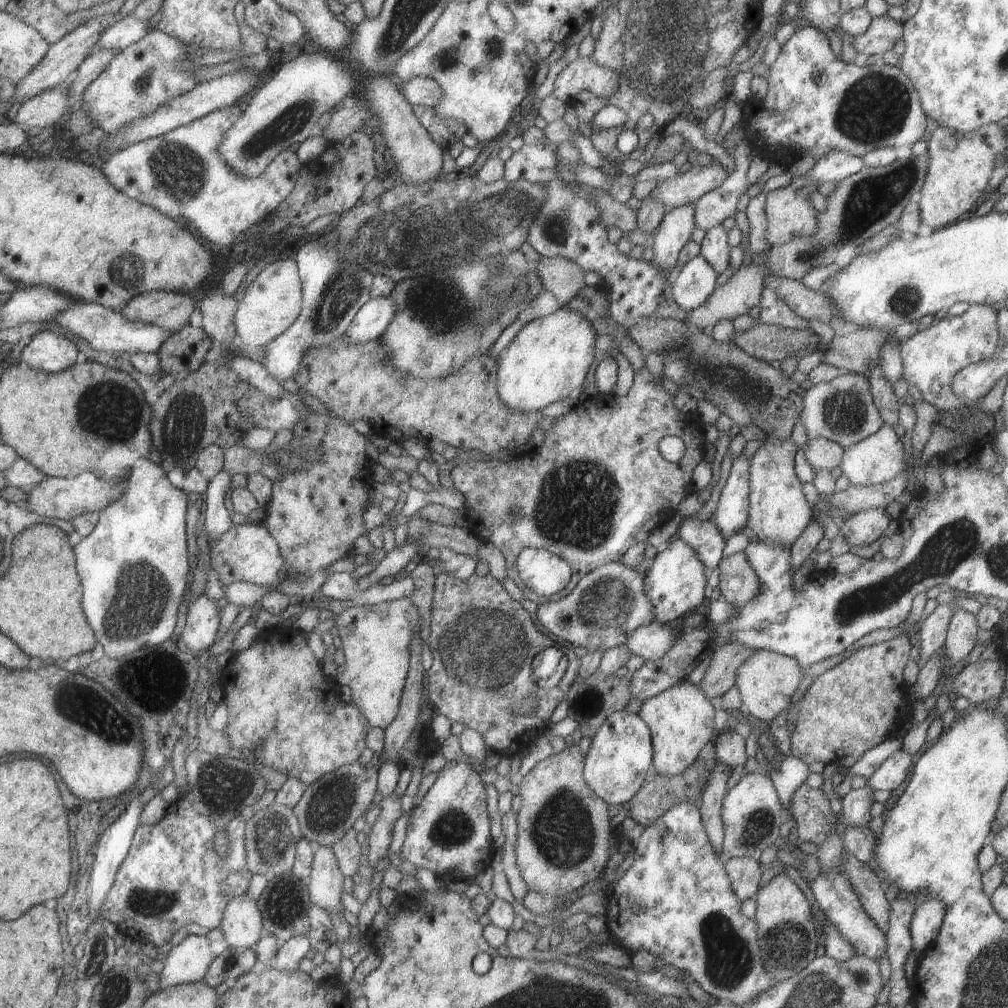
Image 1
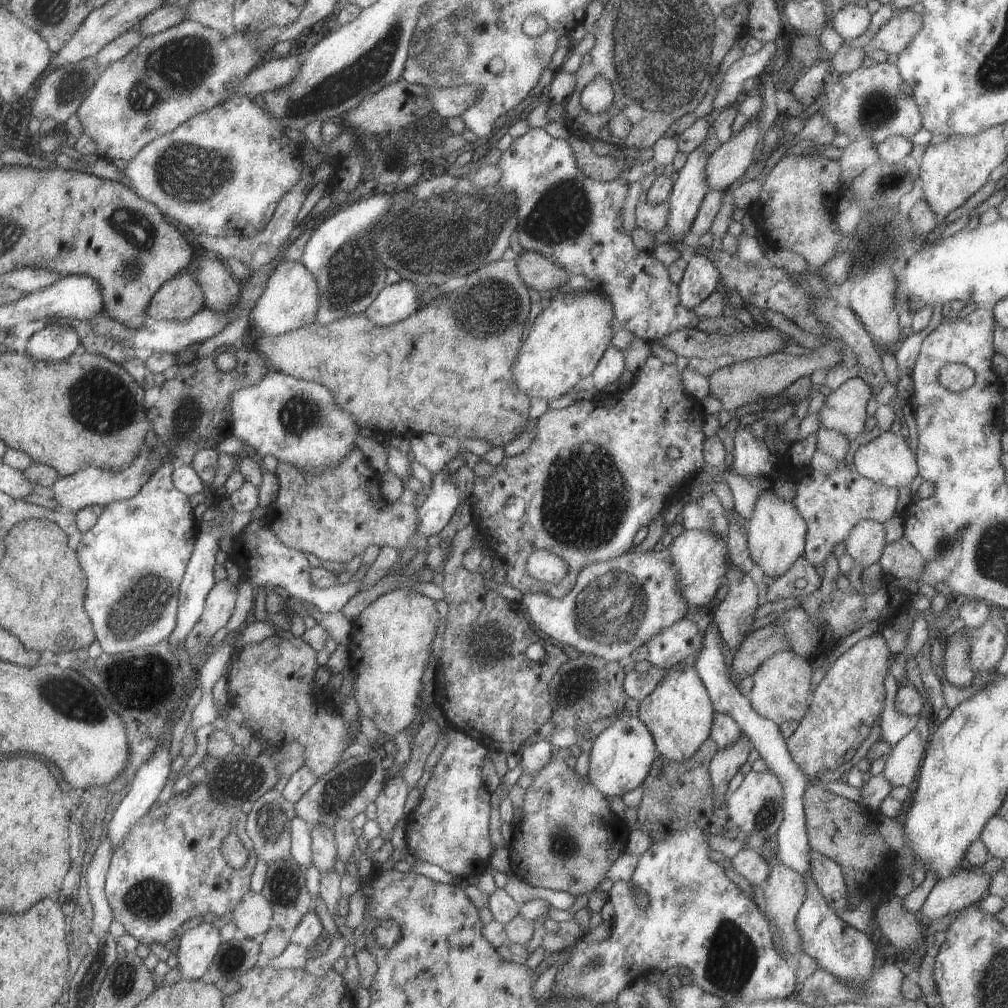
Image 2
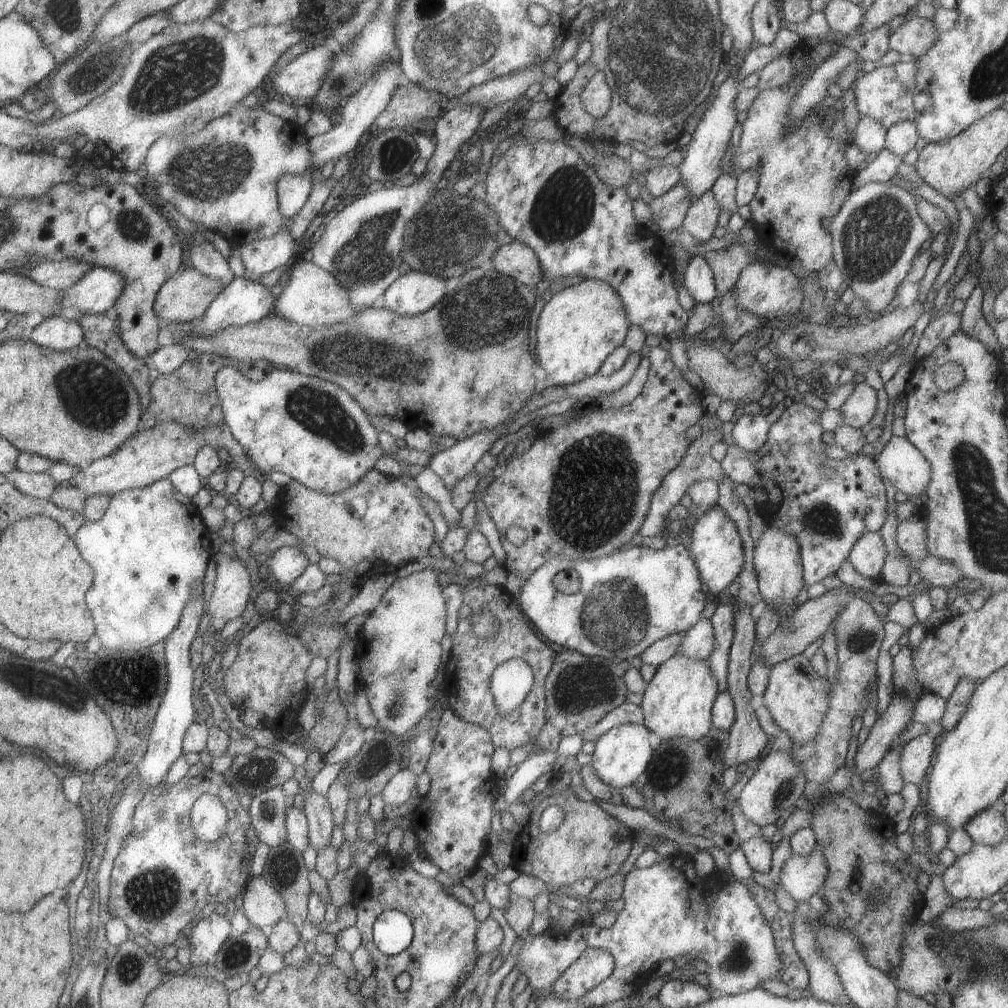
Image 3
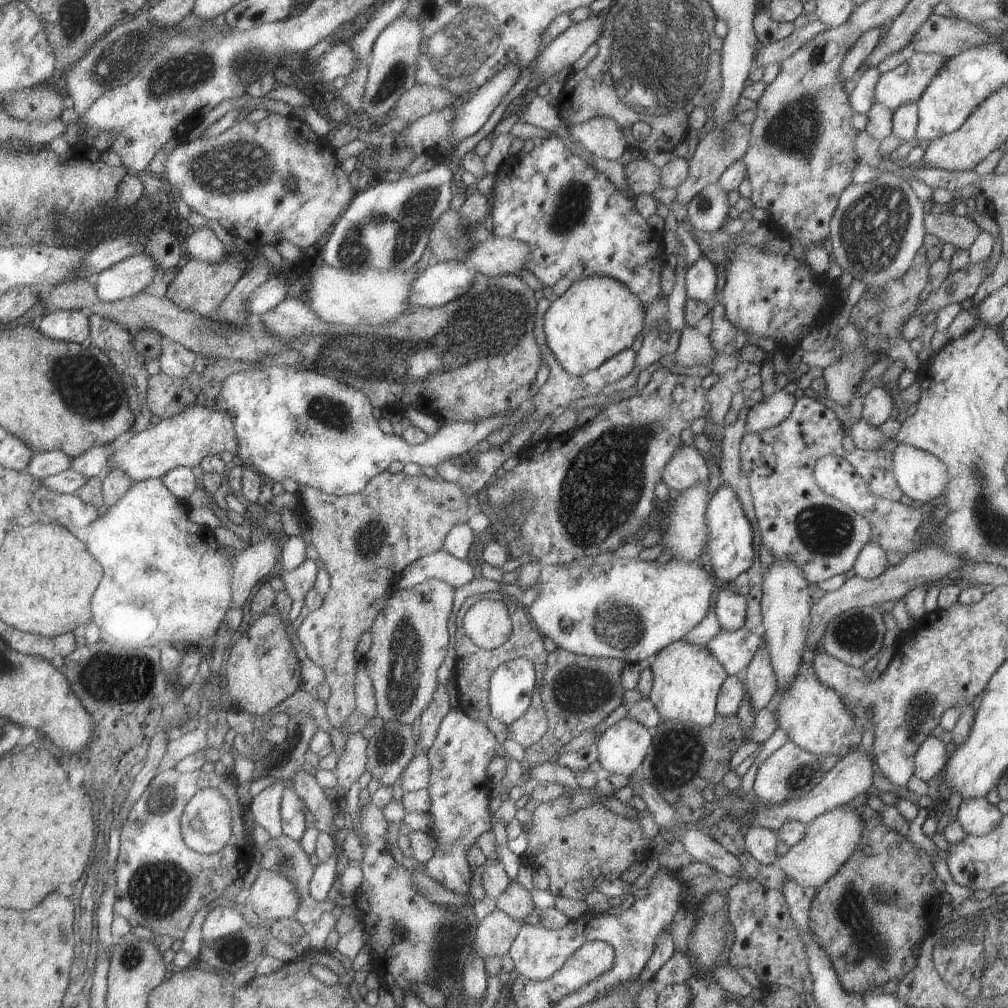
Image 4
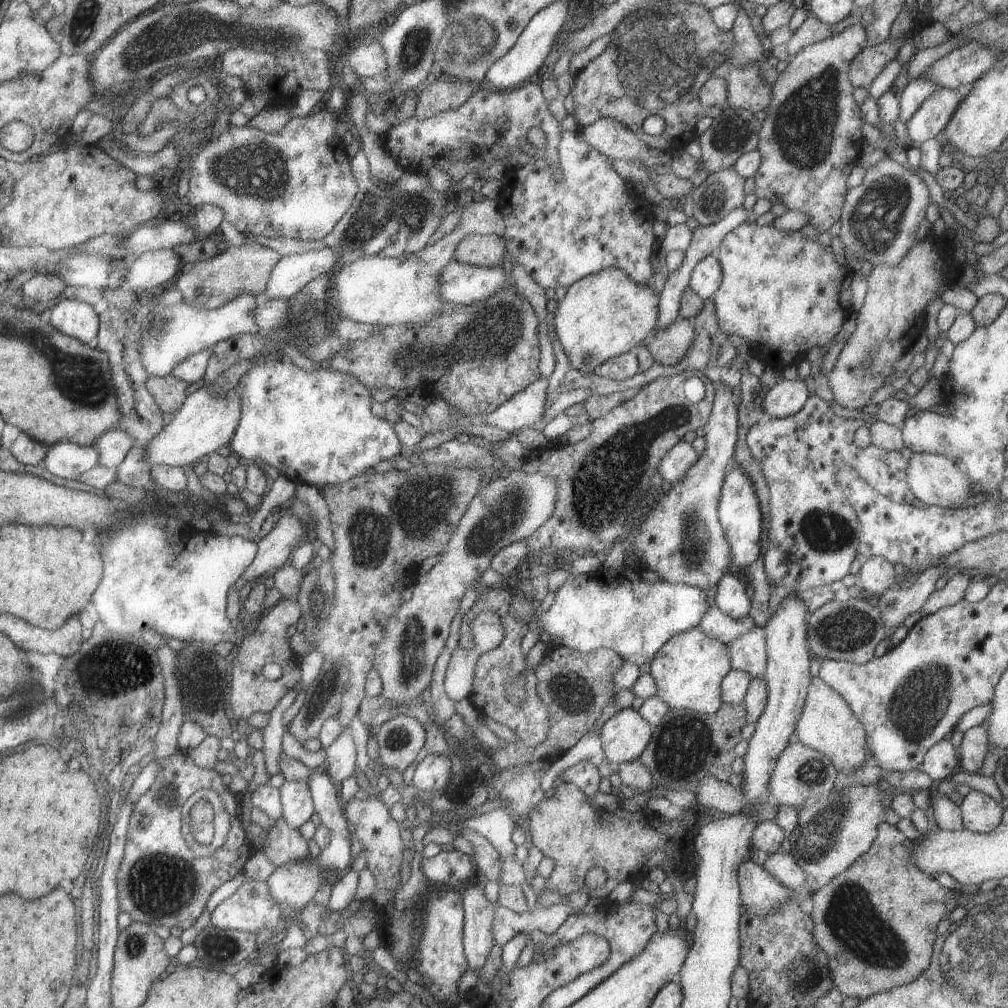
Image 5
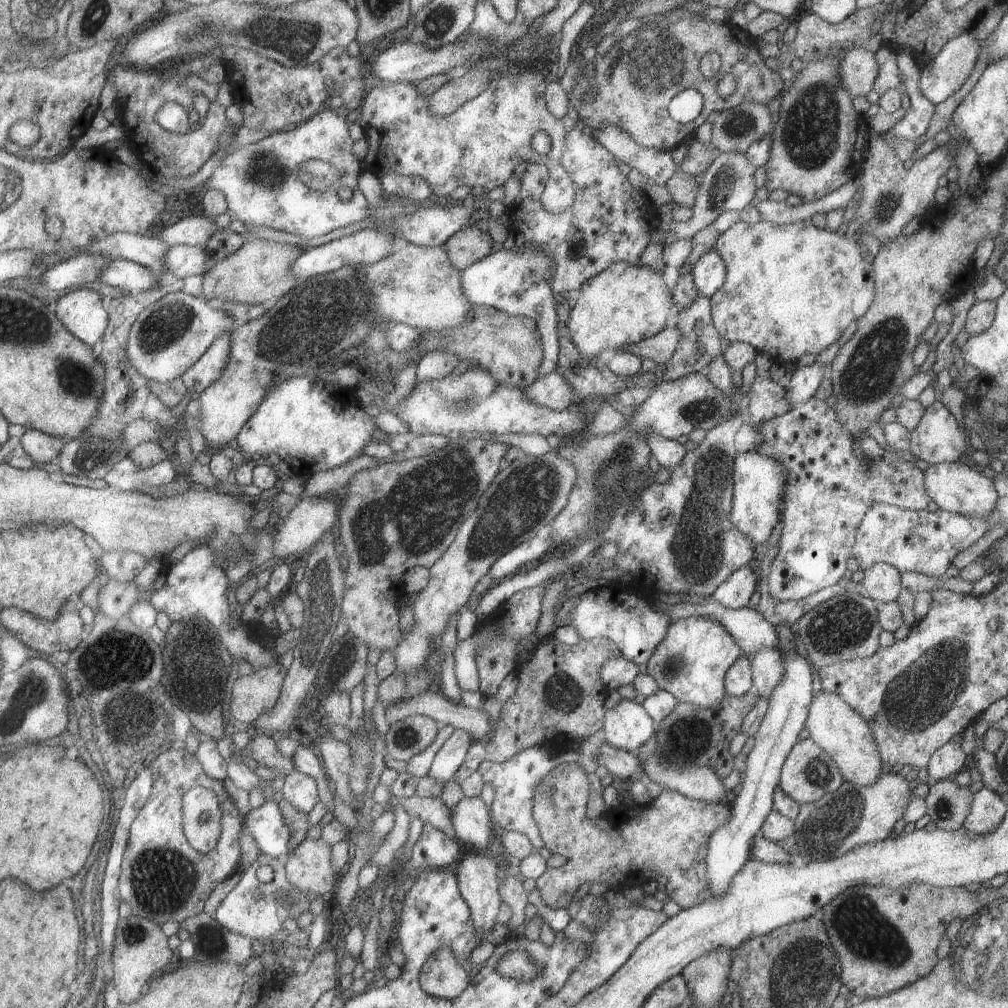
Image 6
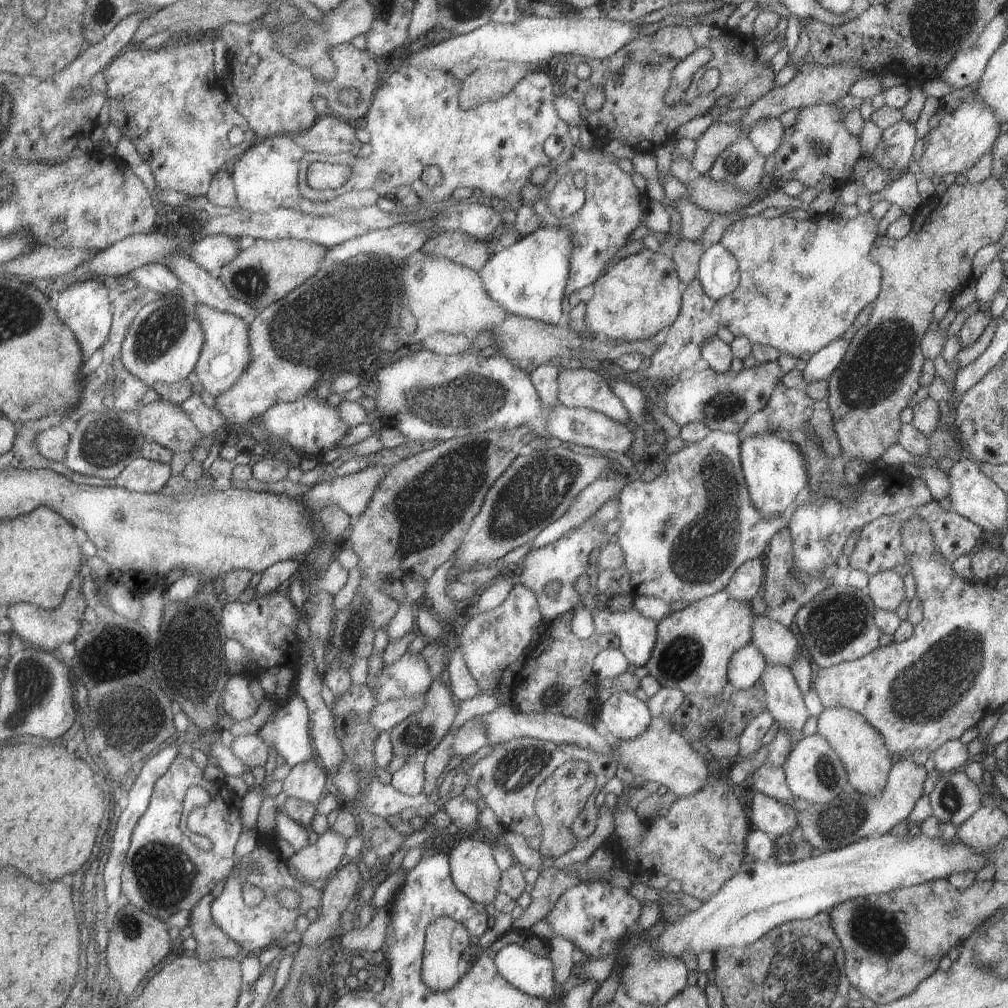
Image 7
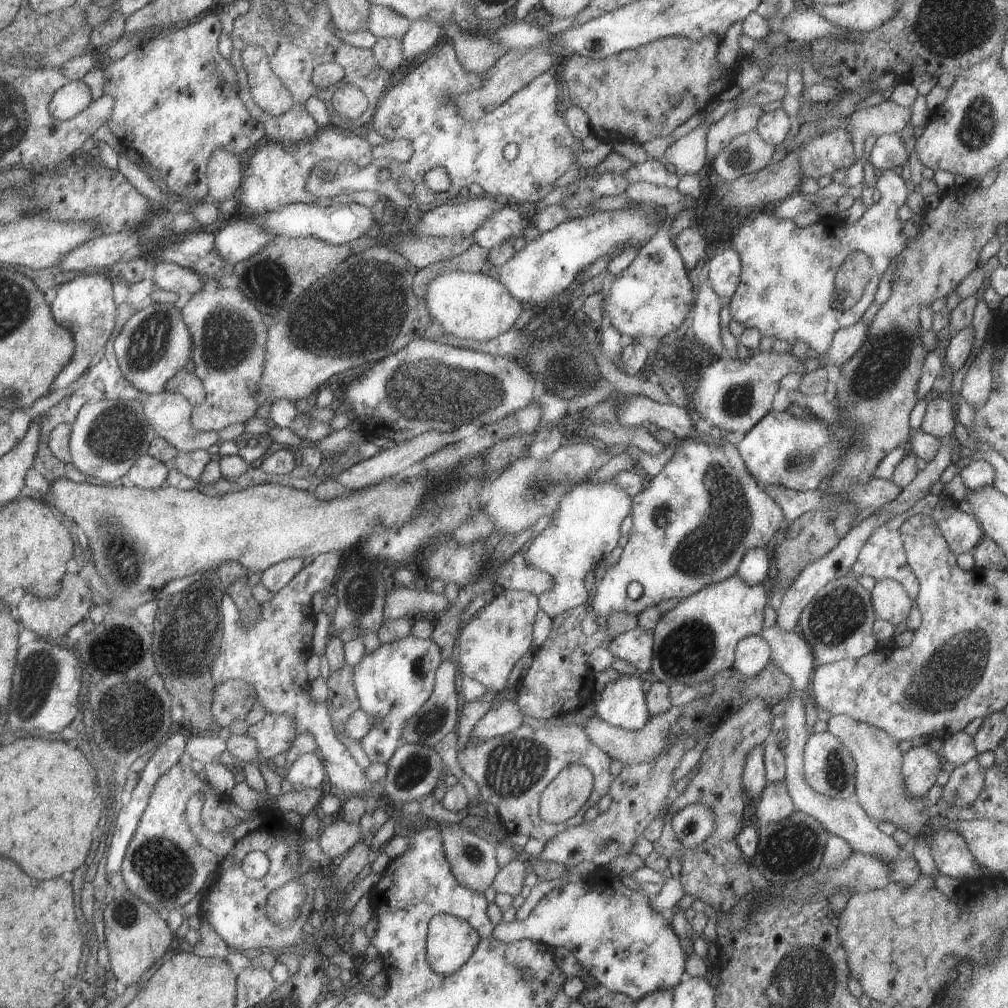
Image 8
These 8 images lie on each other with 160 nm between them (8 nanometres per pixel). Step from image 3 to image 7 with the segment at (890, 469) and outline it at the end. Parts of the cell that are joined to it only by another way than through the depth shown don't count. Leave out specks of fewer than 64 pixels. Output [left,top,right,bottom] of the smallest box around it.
[945,456,1007,535]

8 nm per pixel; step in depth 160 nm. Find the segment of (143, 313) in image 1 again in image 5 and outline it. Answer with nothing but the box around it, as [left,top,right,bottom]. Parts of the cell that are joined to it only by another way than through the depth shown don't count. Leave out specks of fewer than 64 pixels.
[173,242,281,309]

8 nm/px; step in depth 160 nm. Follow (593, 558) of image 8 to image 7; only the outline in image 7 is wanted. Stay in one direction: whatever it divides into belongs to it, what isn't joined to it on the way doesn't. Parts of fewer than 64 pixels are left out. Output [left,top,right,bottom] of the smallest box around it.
[519,499,618,621]

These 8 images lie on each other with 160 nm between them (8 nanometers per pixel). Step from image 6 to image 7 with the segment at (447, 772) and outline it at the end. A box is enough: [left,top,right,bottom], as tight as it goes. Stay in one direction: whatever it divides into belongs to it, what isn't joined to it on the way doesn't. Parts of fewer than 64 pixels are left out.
[451,716,488,758]

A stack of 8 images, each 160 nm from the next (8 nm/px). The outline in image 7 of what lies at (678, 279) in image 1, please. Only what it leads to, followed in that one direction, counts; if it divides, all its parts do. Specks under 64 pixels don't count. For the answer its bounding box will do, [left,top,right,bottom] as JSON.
[695,243,739,300]

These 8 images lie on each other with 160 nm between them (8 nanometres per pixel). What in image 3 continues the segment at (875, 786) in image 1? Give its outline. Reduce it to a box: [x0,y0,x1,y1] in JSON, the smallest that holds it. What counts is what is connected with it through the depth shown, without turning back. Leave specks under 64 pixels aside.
[900,733,934,785]

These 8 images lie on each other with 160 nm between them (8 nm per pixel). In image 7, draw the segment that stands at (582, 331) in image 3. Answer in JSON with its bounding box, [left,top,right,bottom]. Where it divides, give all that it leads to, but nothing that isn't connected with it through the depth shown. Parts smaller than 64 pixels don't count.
[583,247,681,342]

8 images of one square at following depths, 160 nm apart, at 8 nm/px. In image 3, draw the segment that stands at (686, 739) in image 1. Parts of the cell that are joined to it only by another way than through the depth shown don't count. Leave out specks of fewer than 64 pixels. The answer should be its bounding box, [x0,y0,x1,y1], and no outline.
[639,653,718,740]

